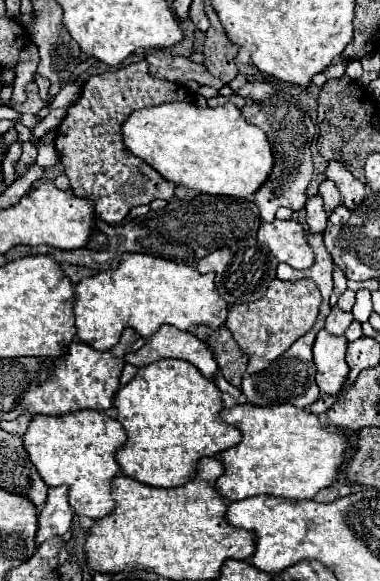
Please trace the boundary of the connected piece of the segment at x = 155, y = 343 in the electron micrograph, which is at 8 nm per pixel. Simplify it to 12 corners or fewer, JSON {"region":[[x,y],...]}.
{"region":[[170,325],[124,359],[146,367],[158,359],[184,359],[208,379],[214,355],[196,335]]}

